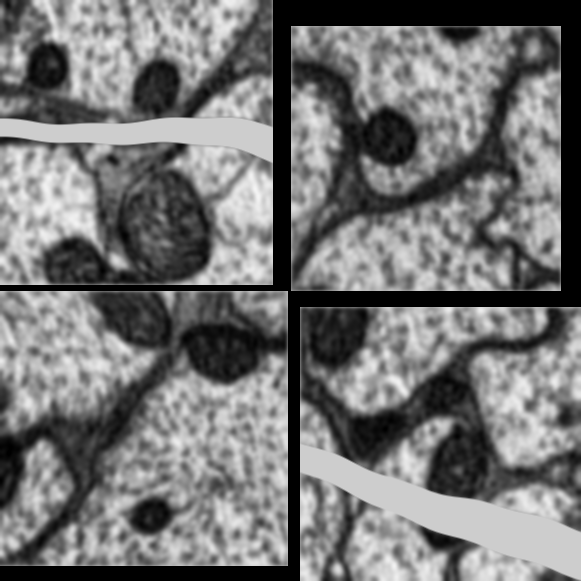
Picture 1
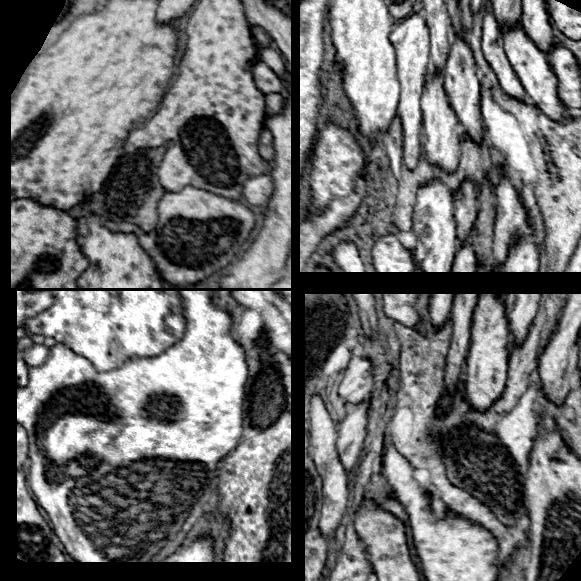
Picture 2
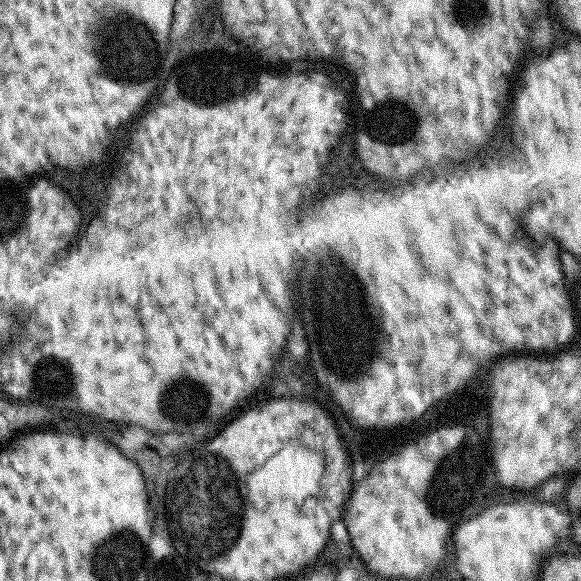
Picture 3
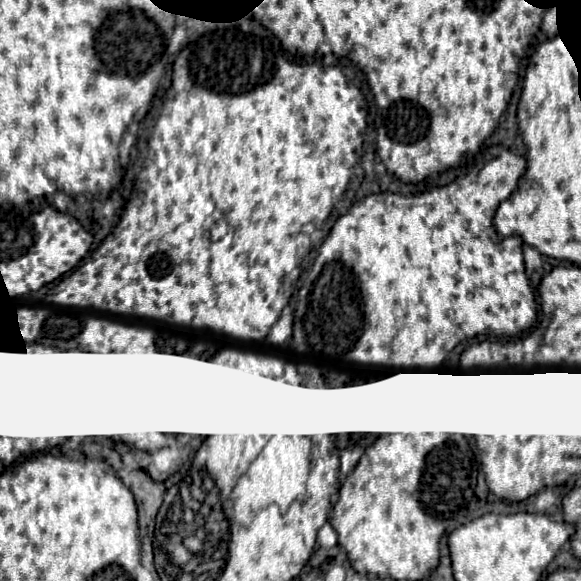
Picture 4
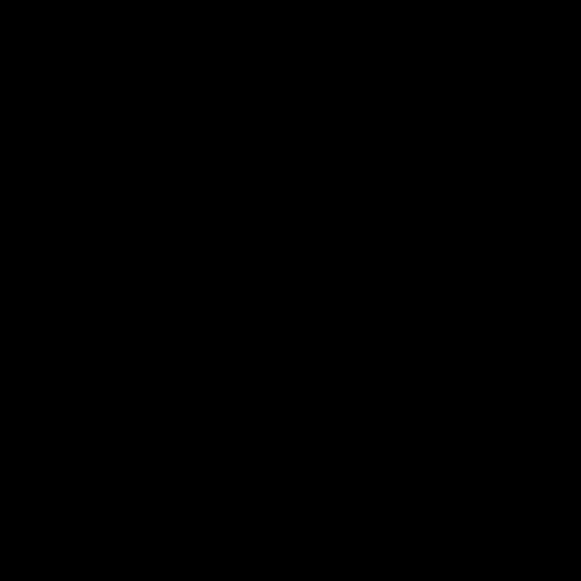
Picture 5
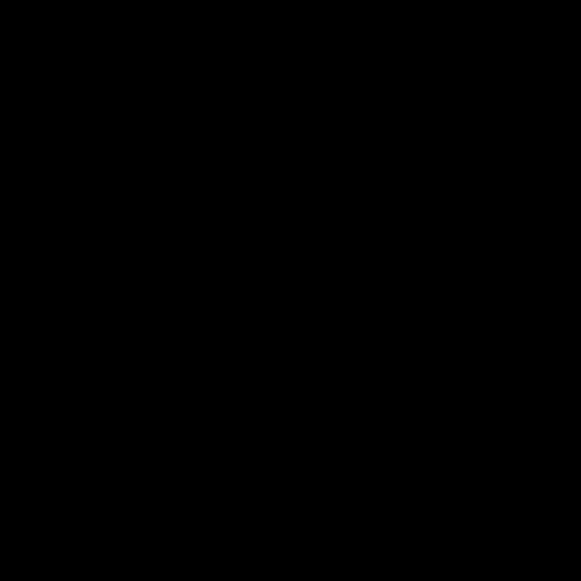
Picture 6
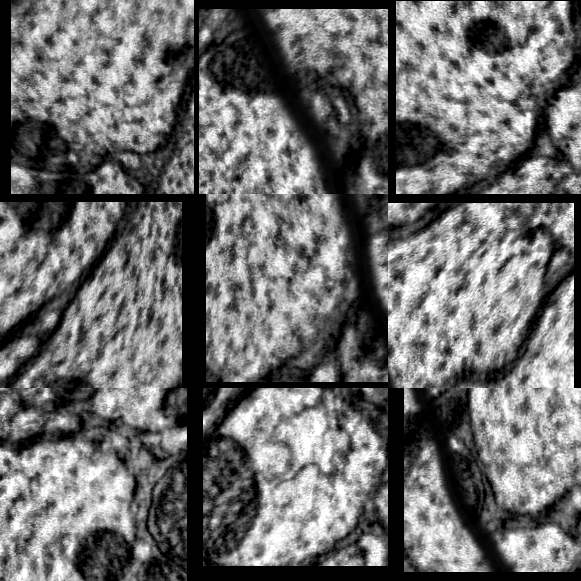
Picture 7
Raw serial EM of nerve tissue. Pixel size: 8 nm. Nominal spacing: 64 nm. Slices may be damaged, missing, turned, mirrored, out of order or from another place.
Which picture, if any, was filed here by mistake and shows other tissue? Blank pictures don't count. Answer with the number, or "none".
2

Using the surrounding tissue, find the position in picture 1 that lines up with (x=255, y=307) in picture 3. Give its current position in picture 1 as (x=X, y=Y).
(x=255, y=559)

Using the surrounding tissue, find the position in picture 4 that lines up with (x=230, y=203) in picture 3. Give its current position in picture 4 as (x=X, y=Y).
(x=261, y=203)

